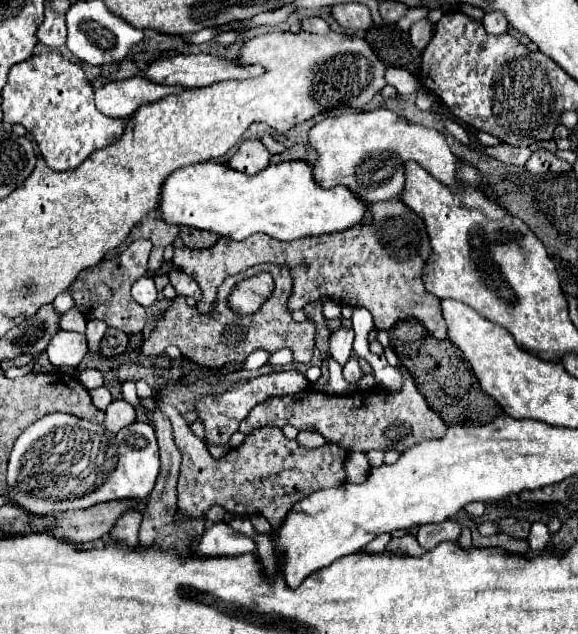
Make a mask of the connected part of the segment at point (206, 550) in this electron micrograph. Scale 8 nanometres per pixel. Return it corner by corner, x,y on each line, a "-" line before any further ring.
218,522
204,532
194,554
200,558
210,558
210,556
240,556
248,552
260,560
256,542
252,538
234,532
226,522

